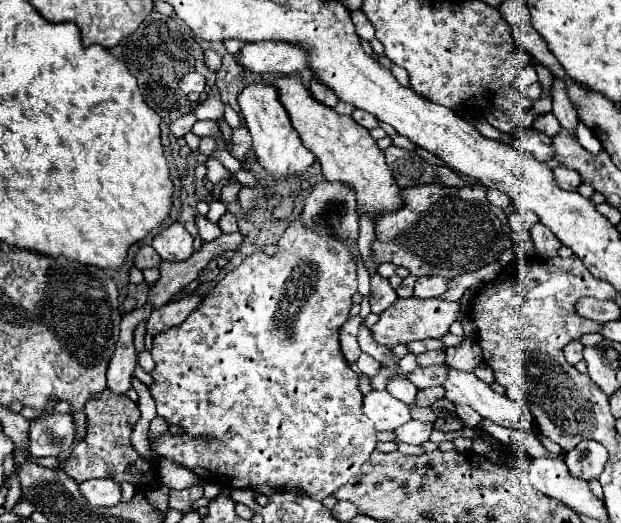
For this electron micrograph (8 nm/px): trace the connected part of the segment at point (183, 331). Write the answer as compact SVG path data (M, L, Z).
M298 219L284 231L284 235L278 241L278 247L280 253L274 257L268 257L258 251L246 257L234 271L230 271L222 281L218 281L218 285L202 299L202 303L184 319L182 325L172 327L154 337L152 357L156 367L150 373L154 377L154 385L150 387L150 391L156 401L158 415L164 417L168 425L180 425L184 429L184 435L160 435L152 441L152 449L158 455L188 467L206 483L216 483L228 489L256 489L268 483L274 489L322 501L324 497L340 489L344 483L348 483L348 479L360 471L360 467L368 461L370 453L376 447L376 429L372 427L372 421L362 413L364 395L358 389L358 375L350 369L348 361L344 359L338 341L338 331L348 319L352 295L356 293L358 285L356 263L352 259L352 253L344 243L340 243L340 239L320 237L318 233L306 229Z

